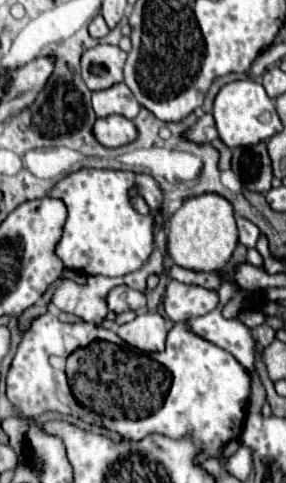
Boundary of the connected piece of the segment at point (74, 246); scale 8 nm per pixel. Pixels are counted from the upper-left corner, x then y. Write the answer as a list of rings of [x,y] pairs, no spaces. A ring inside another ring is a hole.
[[[81,168],[59,180],[47,196],[59,198],[67,206],[63,236],[55,246],[55,254],[65,268],[85,276],[123,276],[139,270],[151,256],[151,250],[155,248],[155,212],[163,210],[163,188],[155,178],[123,170]],[[133,184],[141,188],[141,196],[149,204],[151,214],[141,216],[129,204],[127,192]]]

